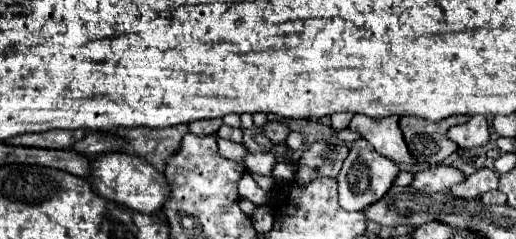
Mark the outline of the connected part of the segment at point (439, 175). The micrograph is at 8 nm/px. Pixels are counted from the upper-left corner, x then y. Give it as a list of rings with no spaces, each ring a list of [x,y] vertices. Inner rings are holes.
[[[438,164],[434,168],[418,172],[412,182],[412,188],[422,190],[422,192],[446,192],[464,180],[466,180],[466,176],[460,170],[456,170],[452,166]]]

